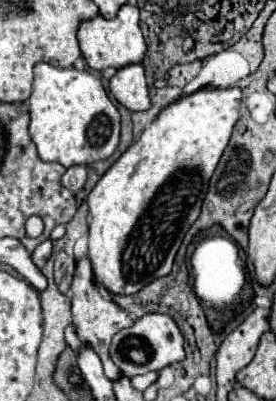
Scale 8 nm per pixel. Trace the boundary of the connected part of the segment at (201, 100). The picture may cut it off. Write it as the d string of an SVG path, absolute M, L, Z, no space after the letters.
M238 87L196 91L188 97L182 97L180 101L168 105L152 121L152 125L142 131L140 139L130 145L96 183L88 195L88 257L92 261L94 281L98 285L106 287L110 293L120 295L124 289L142 289L154 279L172 271L174 255L182 243L184 233L200 215L200 205L208 191L208 181L240 117L240 101L242 91Z

